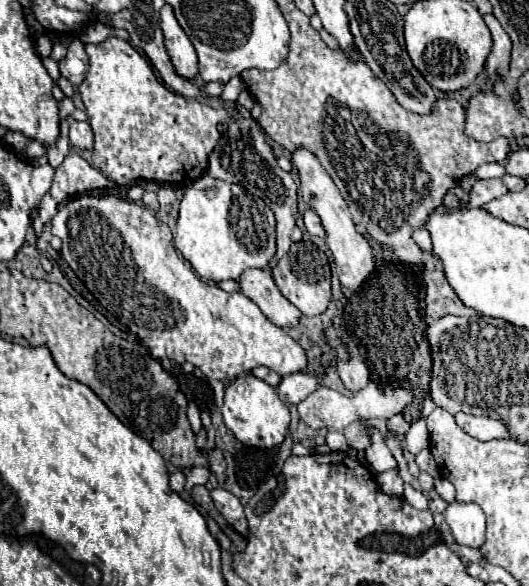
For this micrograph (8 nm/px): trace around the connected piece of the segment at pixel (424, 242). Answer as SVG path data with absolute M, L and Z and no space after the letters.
M425 228L415 230L415 232L413 232L413 240L415 240L415 244L417 244L421 250L431 250L431 238L429 238L429 232L427 232Z

